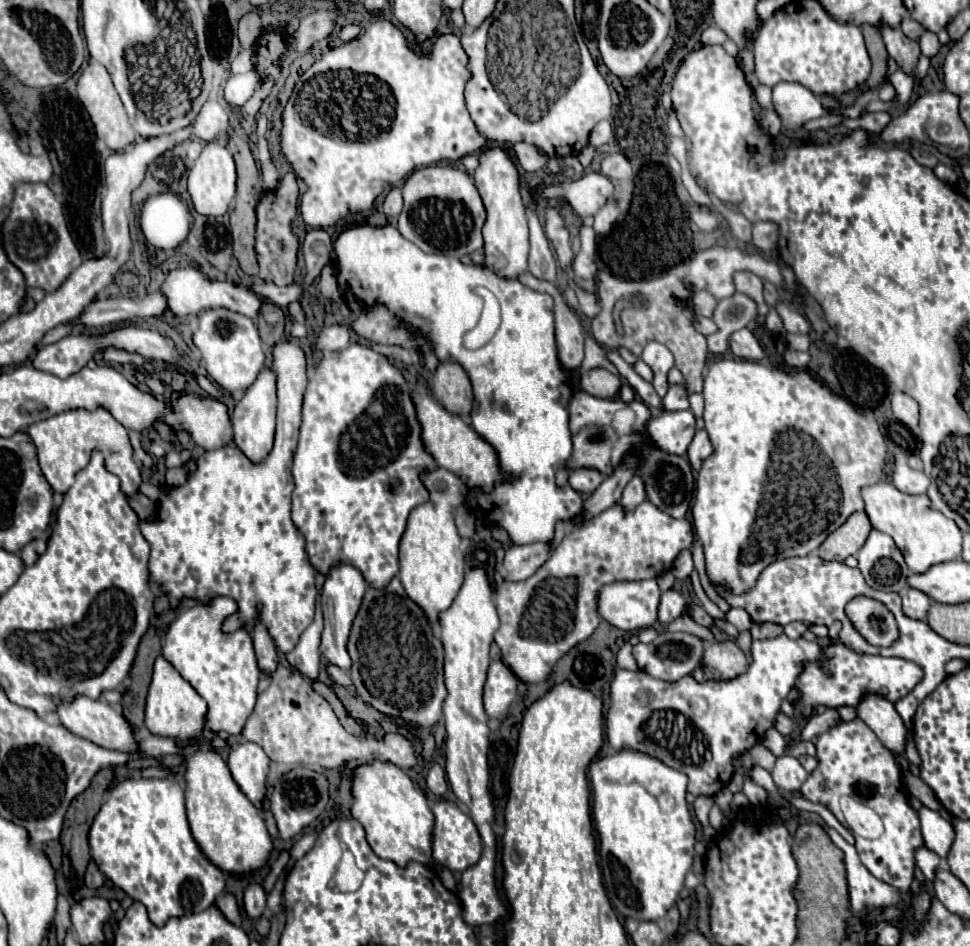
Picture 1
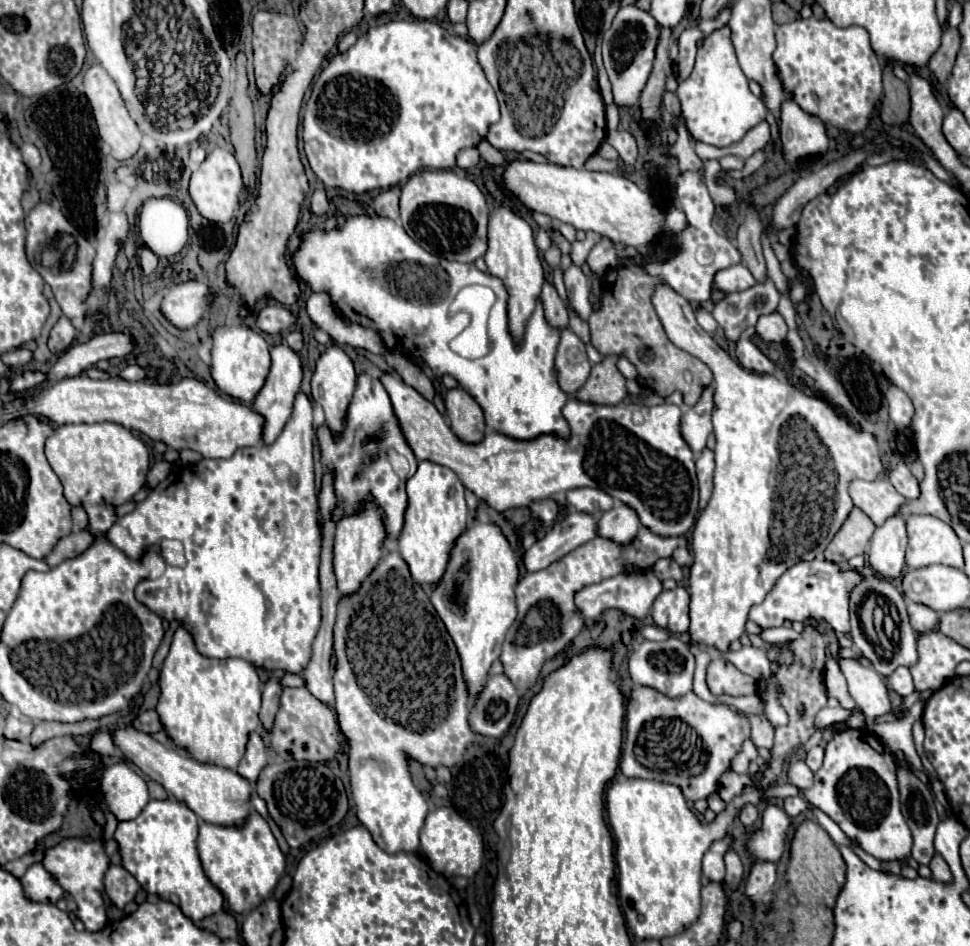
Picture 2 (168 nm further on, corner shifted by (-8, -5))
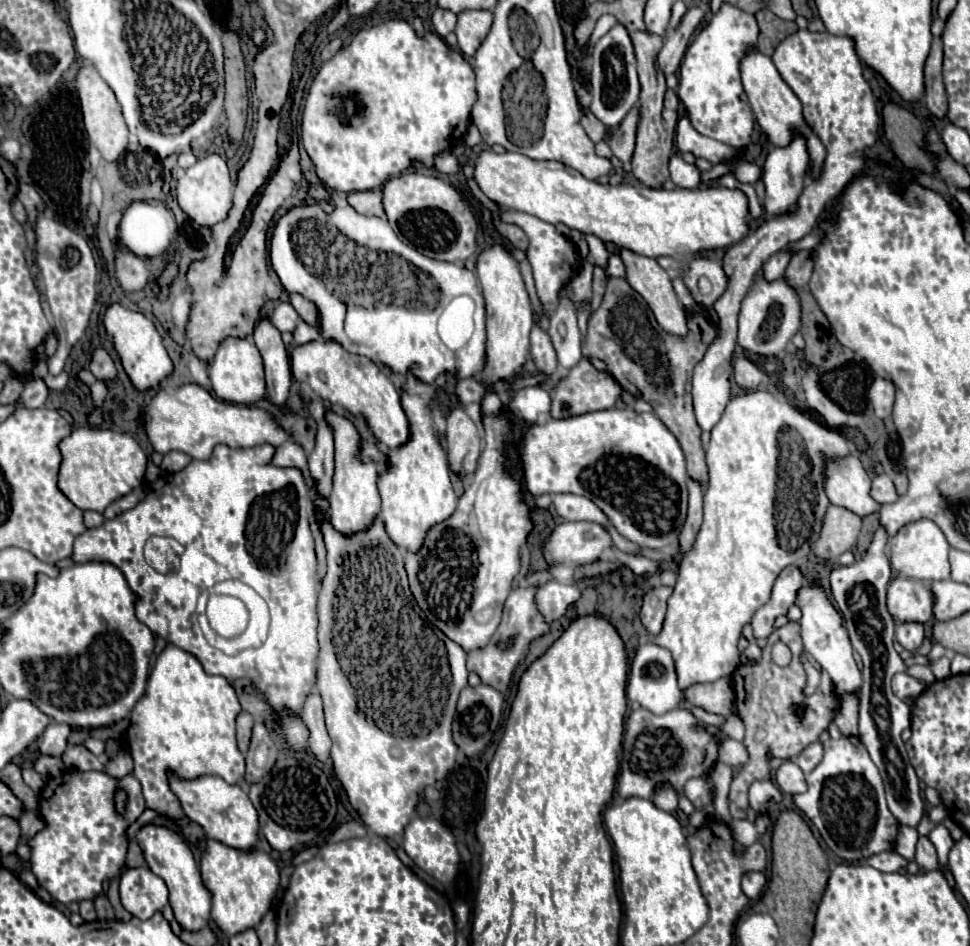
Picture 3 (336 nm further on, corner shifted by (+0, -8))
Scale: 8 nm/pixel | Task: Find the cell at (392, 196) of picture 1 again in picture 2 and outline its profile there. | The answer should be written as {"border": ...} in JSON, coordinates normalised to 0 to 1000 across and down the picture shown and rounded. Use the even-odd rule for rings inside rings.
{"border":[[[404,198],[396,204],[392,204],[386,210],[386,221],[394,229],[410,232],[412,229],[412,198]]]}

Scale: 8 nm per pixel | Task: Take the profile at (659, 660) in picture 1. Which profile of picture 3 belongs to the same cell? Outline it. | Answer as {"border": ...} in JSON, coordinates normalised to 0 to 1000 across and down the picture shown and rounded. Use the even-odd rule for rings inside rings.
{"border":[[[676,681],[660,683],[654,698],[652,698],[652,704],[649,704],[645,736],[647,736],[647,740],[658,742],[660,746],[670,751],[672,755],[685,755],[685,753],[701,746],[703,732],[701,732],[699,721],[697,721],[697,708],[695,708],[693,691],[689,691],[689,687],[685,687]]]}

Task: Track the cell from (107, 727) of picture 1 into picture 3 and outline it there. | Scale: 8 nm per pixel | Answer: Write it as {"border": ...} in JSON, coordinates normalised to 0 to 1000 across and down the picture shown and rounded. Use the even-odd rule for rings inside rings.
{"border":[[[175,818],[175,833],[188,848],[192,863],[206,871],[214,886],[243,899],[262,899],[266,894],[266,860],[256,839],[247,831],[237,831],[225,820],[206,820],[202,825],[184,825]]]}

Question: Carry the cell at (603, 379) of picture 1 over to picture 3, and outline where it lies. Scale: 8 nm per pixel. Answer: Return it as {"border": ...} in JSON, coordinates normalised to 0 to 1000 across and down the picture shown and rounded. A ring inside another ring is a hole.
{"border":[[[600,378],[592,389],[586,391],[584,397],[579,397],[573,404],[573,408],[569,412],[569,433],[567,433],[567,440],[579,444],[579,442],[598,440],[598,438],[604,438],[604,436],[633,431],[635,423],[639,421],[639,414],[641,414],[641,410],[637,408],[637,404],[631,397],[616,393],[606,383],[606,378]]]}

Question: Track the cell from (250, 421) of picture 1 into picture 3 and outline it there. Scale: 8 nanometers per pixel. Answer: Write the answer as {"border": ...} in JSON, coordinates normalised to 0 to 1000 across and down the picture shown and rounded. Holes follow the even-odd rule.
{"border":[[[270,336],[262,349],[262,362],[270,374],[272,391],[274,391],[274,408],[276,421],[282,427],[293,427],[299,412],[299,378],[295,366],[289,357],[289,349],[278,340],[278,336]]]}

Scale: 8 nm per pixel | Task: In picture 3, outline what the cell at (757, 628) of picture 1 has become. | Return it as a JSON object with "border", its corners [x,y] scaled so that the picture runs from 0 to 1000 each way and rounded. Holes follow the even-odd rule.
{"border":[[[924,712],[920,717],[920,729],[926,738],[936,738],[936,736],[946,736],[953,729],[953,723],[936,712]]]}

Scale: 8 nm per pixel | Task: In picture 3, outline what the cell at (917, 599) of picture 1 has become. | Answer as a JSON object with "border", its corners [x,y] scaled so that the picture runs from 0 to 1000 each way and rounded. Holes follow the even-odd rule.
{"border":[[[932,658],[924,664],[924,677],[930,681],[932,687],[942,689],[951,683],[953,677],[953,662],[944,658]]]}

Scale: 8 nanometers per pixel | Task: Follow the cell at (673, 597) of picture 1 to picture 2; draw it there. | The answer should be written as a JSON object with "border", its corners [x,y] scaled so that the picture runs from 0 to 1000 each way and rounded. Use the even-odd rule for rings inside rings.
{"border":[[[705,621],[682,625],[672,644],[674,659],[691,669],[709,669],[711,663],[711,629]]]}

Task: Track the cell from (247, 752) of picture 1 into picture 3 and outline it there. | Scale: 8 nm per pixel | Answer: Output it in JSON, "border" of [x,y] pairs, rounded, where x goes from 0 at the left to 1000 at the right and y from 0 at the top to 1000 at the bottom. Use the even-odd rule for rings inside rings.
{"border":[[[247,753],[243,757],[243,774],[245,774],[245,789],[249,795],[256,793],[258,786],[258,776],[260,776],[260,767],[262,767],[262,757],[256,753]]]}

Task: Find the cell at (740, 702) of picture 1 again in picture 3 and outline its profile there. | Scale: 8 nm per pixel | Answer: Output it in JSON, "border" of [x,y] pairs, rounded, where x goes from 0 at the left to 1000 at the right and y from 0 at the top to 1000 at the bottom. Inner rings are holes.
{"border":[[[654,748],[645,763],[645,774],[641,782],[641,805],[637,822],[639,844],[672,844],[678,827],[691,827],[699,837],[703,837],[709,822],[730,818],[740,799],[740,782],[720,772],[720,761],[705,748],[691,751],[676,757],[664,748]]]}

